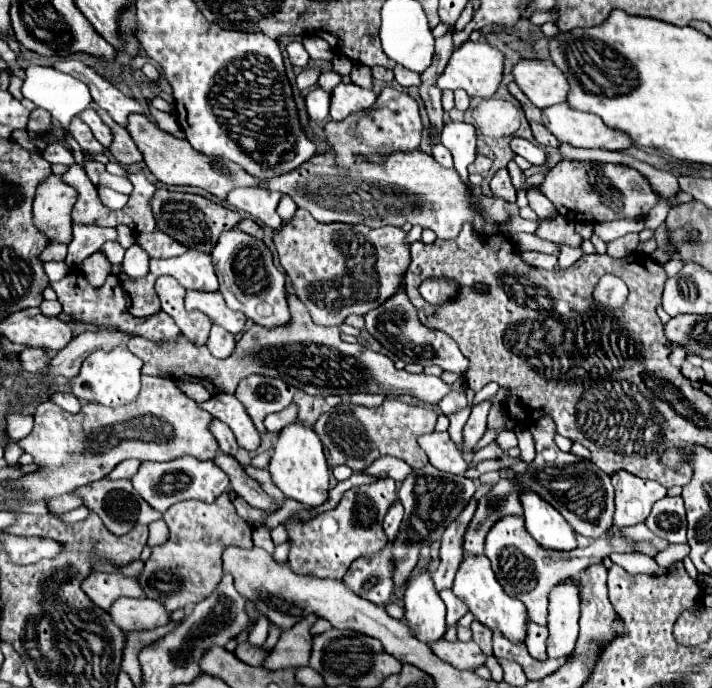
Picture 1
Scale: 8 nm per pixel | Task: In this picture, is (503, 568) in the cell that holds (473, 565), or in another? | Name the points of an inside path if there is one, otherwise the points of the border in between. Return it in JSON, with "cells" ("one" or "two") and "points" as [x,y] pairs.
{"cells":"two","points":[[483,555],[490,560],[496,580],[506,591],[506,594],[518,597],[518,600],[525,604],[529,621]]}

